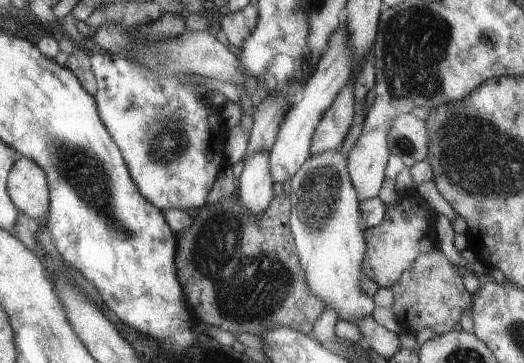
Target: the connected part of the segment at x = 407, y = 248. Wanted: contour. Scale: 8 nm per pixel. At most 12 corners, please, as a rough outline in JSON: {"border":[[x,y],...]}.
{"border":[[415,189],[399,191],[383,221],[365,227],[363,270],[391,287],[435,247],[439,214]]}

